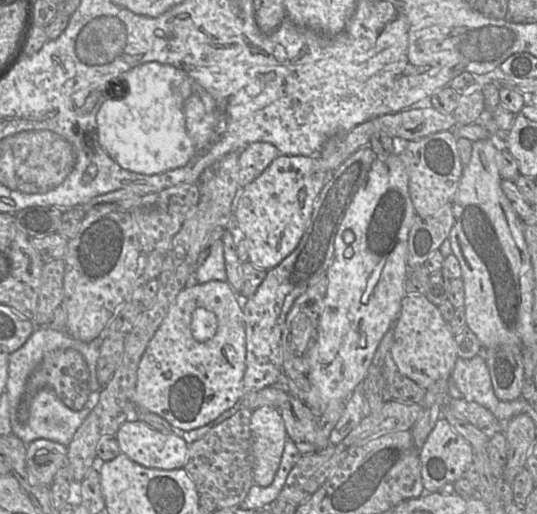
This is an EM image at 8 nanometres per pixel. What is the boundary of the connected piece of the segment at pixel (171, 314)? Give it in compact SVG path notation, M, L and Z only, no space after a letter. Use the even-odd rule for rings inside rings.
M211 280L189 285L176 296L141 357L134 404L157 414L173 427L184 431L196 429L215 420L240 400L245 370L246 331L242 300L227 281Z

